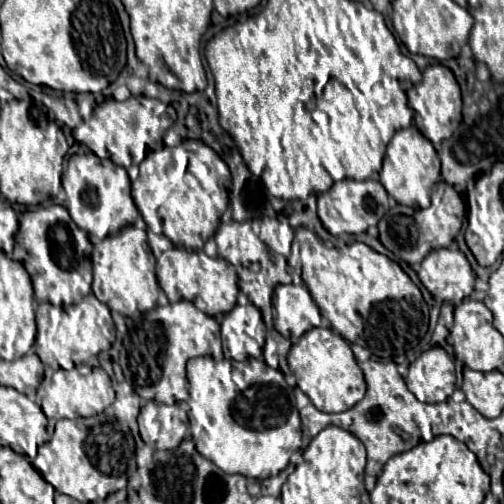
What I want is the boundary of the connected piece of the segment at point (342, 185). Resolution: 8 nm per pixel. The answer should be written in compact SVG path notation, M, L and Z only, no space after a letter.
M343 179L337 181L331 191L317 195L317 213L323 223L323 227L331 235L341 235L341 233L363 233L367 227L377 225L377 221L387 213L389 201L387 201L387 191L377 179L365 179L365 181L355 181L355 179Z

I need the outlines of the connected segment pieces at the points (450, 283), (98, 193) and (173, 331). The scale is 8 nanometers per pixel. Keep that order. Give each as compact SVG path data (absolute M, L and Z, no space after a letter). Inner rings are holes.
M435 249L419 269L419 279L439 303L459 303L473 293L475 273L461 251Z
M93 153L71 155L61 183L67 193L67 211L71 219L95 241L119 233L123 227L133 225L139 217L139 211L131 199L131 181L127 171L109 159L99 159Z
M160 286L157 305L153 308L129 327L129 333L123 341L121 361L139 397L173 405L177 401L189 399L189 381L185 375L187 359L201 355L212 356L216 360L224 358L220 326L214 317L199 311L193 303L169 303ZM165 305L167 307L160 307Z

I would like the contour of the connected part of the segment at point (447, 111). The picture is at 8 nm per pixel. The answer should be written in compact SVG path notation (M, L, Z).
M429 65L423 71L423 81L406 91L409 106L414 111L414 125L433 143L449 139L461 123L461 91L445 65Z

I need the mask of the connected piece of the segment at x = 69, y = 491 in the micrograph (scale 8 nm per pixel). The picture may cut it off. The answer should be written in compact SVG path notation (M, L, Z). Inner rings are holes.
M101 413L95 417L57 421L51 441L40 446L35 459L30 460L26 455L25 459L55 487L55 491L81 503L93 503L127 485L127 465L133 455L135 441L131 431L115 417Z

